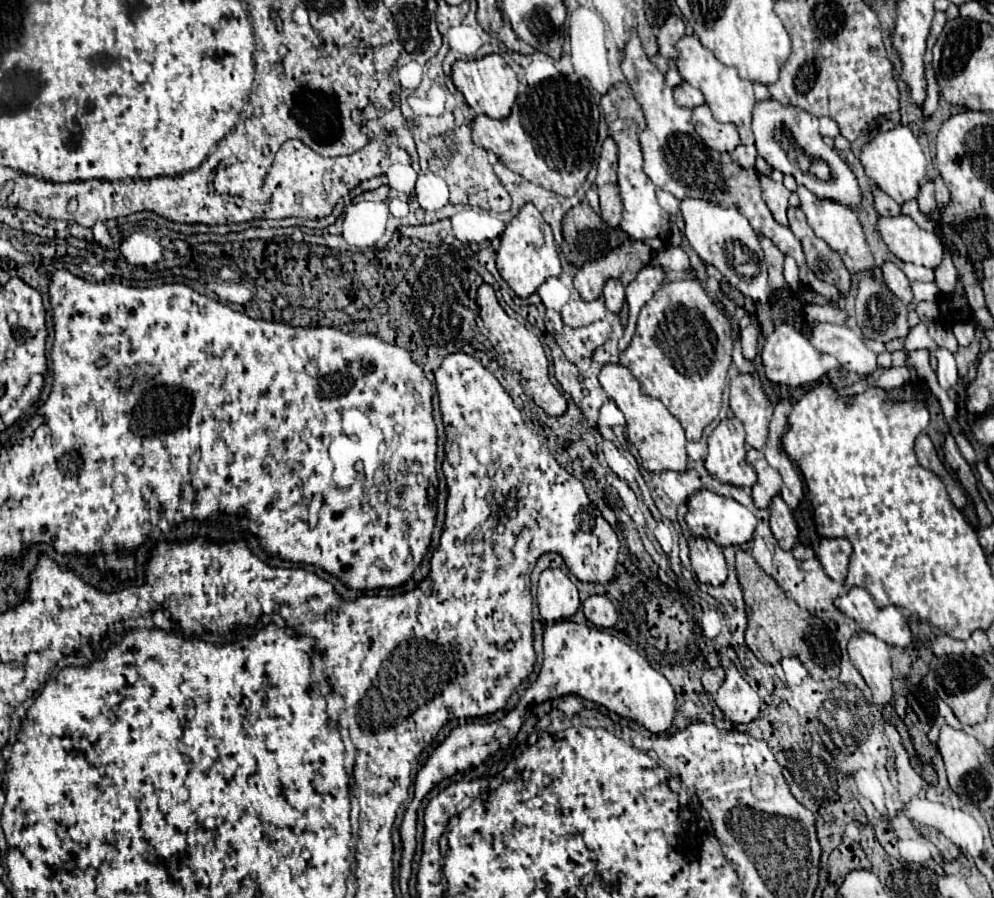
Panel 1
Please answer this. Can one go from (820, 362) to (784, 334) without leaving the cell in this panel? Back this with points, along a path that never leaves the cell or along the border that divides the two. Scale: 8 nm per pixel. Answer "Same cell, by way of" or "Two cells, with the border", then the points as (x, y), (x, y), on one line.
Same cell, by way of (794, 358)

